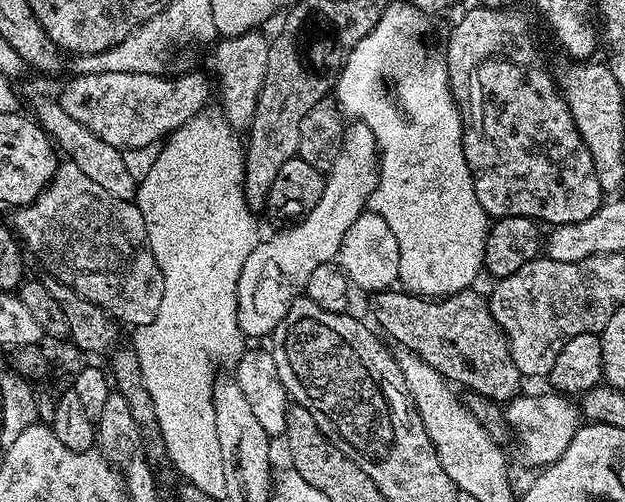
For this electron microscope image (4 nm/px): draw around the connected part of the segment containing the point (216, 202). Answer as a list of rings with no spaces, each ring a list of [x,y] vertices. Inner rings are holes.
[[[209,107],[191,119],[189,123],[174,129],[169,140],[160,148],[153,167],[149,167],[149,173],[145,175],[143,181],[138,182],[138,193],[134,197],[134,202],[138,205],[141,215],[145,219],[147,241],[150,243],[153,255],[157,259],[157,267],[161,267],[161,273],[165,279],[165,295],[161,297],[163,306],[157,311],[153,323],[138,326],[137,333],[139,333],[139,338],[133,342],[133,348],[137,359],[141,359],[141,375],[145,378],[145,391],[149,391],[149,395],[153,395],[153,407],[157,410],[157,423],[161,423],[161,435],[165,435],[168,458],[175,453],[215,453],[215,445],[219,440],[217,439],[217,427],[215,426],[217,423],[217,415],[215,414],[215,379],[217,370],[215,370],[214,361],[228,361],[228,363],[231,363],[245,352],[245,343],[237,343],[237,341],[245,341],[235,314],[237,283],[241,279],[241,267],[245,263],[245,259],[249,259],[249,251],[253,251],[253,247],[259,244],[261,234],[259,234],[258,227],[255,226],[256,214],[247,206],[245,191],[243,190],[244,152],[244,142],[241,140],[237,130],[227,121],[226,115],[216,108]]]

